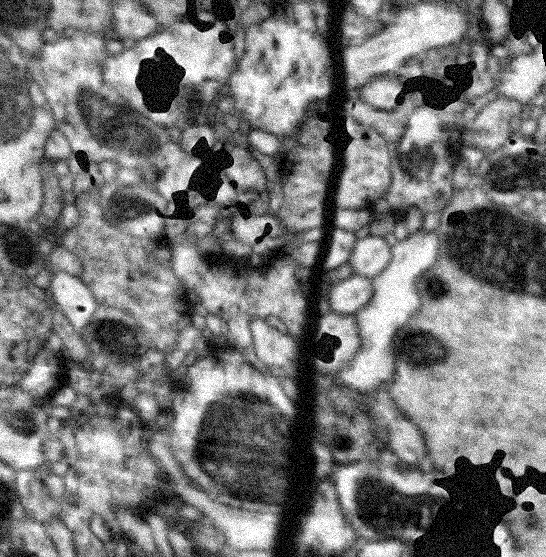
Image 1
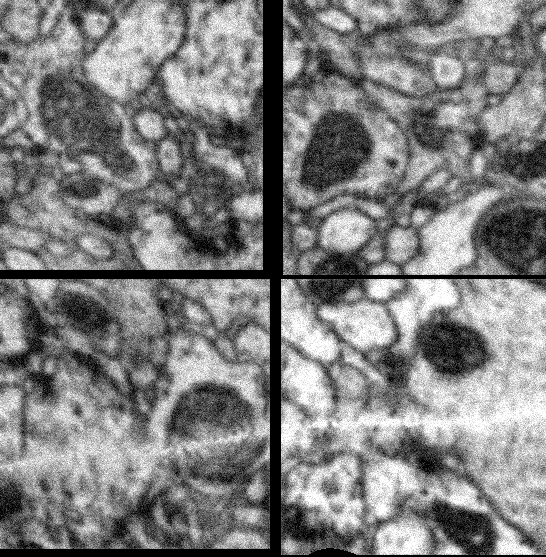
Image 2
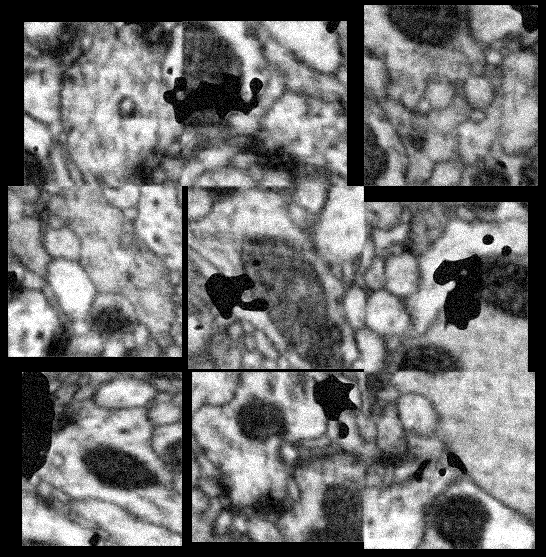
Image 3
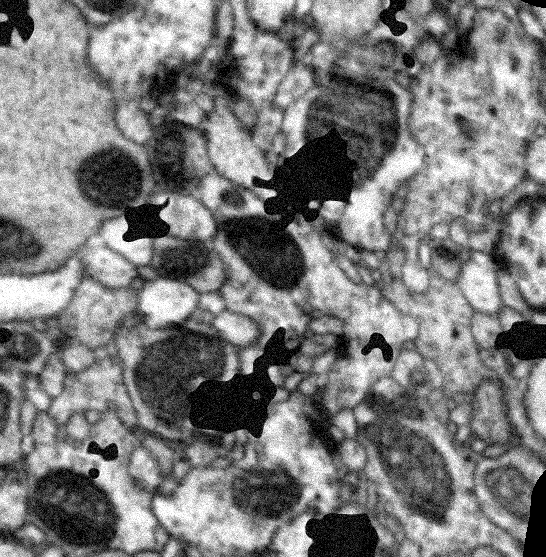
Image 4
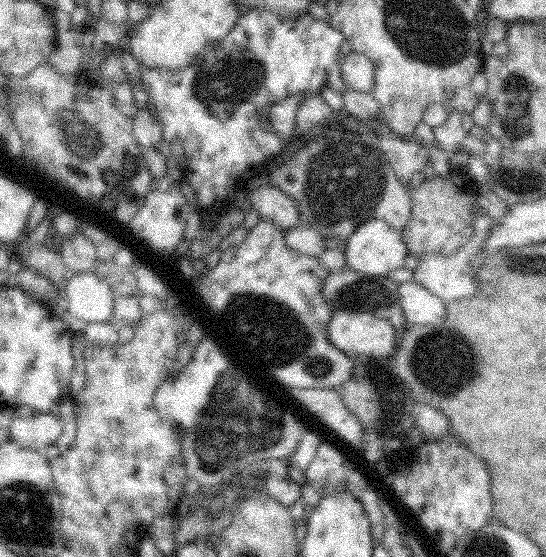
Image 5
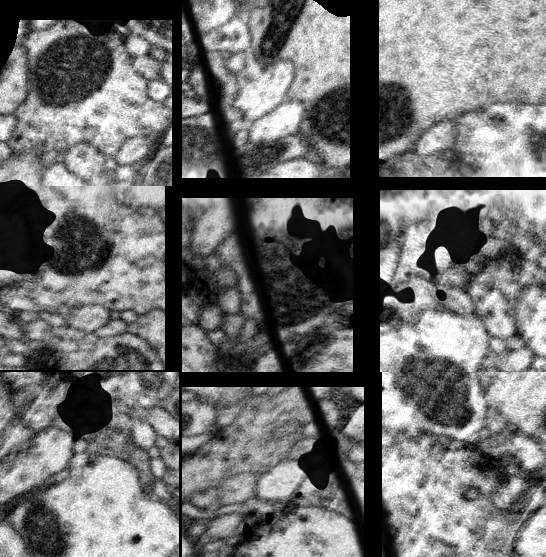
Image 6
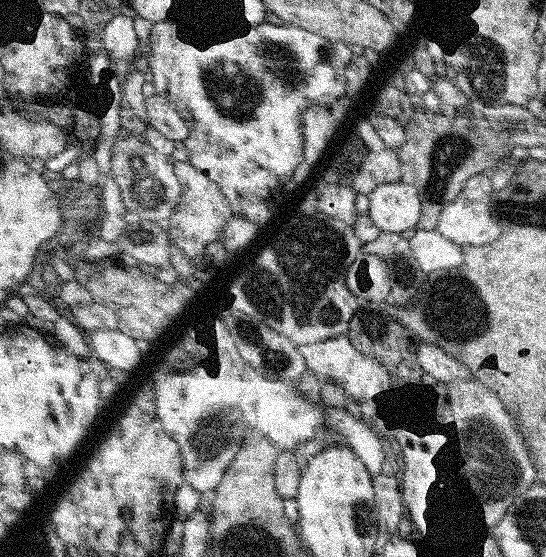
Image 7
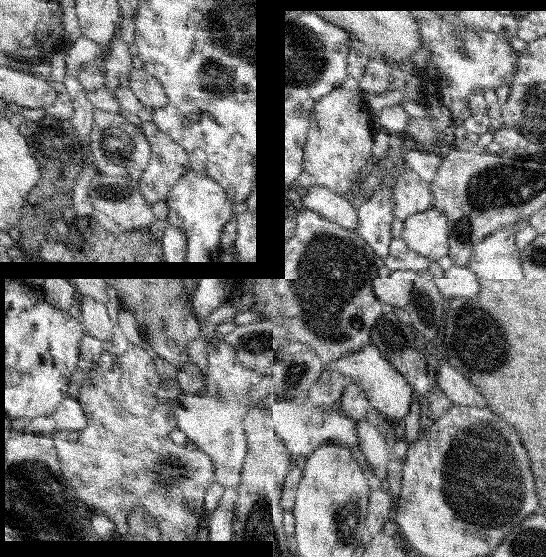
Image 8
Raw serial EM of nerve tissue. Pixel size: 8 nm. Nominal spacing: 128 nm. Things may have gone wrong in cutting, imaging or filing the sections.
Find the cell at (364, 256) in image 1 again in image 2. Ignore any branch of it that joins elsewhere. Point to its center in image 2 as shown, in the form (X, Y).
(401, 242)

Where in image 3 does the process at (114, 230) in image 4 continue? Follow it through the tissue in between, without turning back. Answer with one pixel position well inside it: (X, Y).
(386, 313)

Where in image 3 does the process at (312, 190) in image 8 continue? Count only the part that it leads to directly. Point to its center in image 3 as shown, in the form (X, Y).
(268, 537)

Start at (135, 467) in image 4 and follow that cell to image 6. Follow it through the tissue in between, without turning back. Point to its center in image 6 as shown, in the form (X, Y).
(86, 158)

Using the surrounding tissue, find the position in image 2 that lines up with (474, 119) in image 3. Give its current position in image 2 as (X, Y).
(490, 102)

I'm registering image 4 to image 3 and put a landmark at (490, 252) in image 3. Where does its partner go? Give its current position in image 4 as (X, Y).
(29, 287)

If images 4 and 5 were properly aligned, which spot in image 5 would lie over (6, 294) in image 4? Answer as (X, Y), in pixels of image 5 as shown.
(520, 232)

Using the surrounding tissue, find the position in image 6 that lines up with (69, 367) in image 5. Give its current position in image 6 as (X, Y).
(331, 517)

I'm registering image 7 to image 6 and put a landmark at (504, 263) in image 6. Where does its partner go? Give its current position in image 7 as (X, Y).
(360, 438)

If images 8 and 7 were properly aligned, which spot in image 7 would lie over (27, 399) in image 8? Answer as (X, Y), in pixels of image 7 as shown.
(56, 454)

